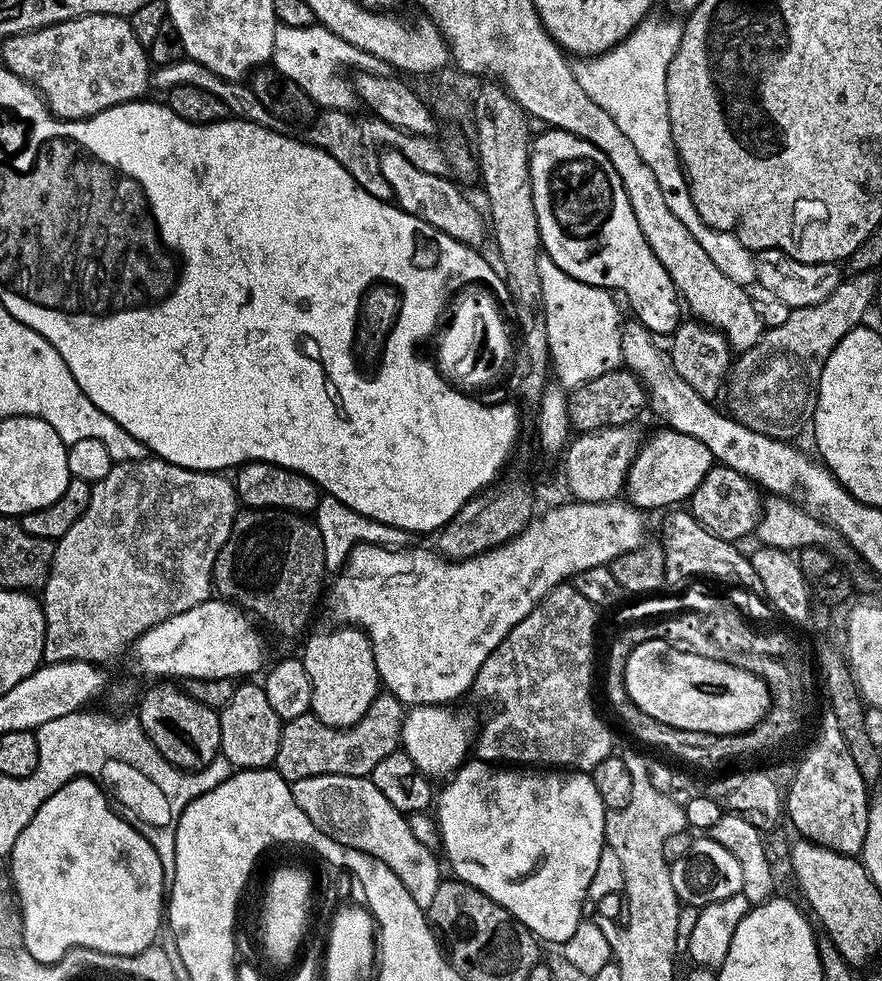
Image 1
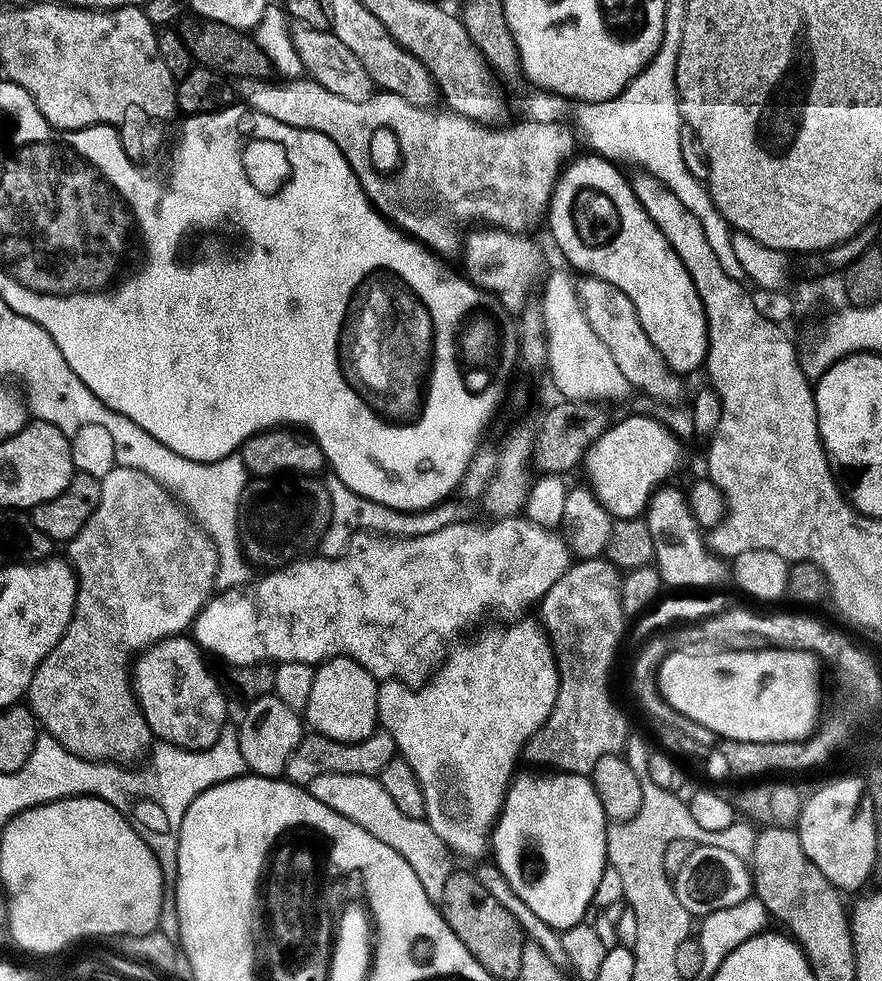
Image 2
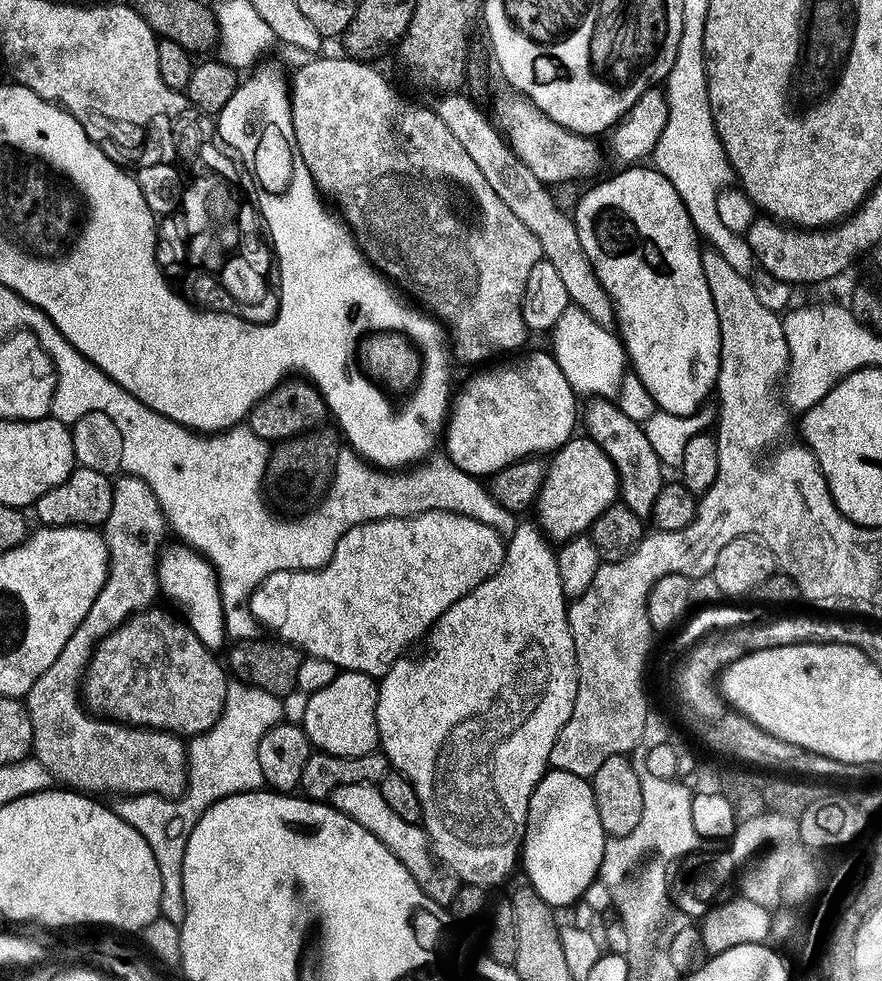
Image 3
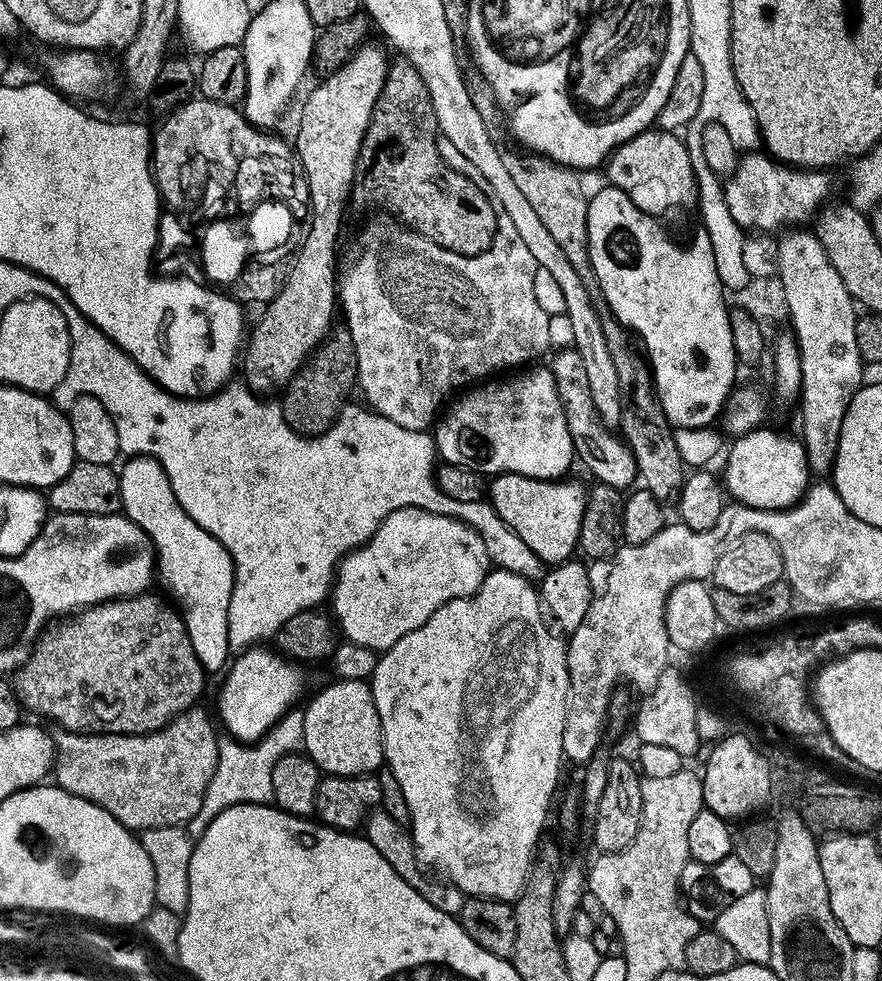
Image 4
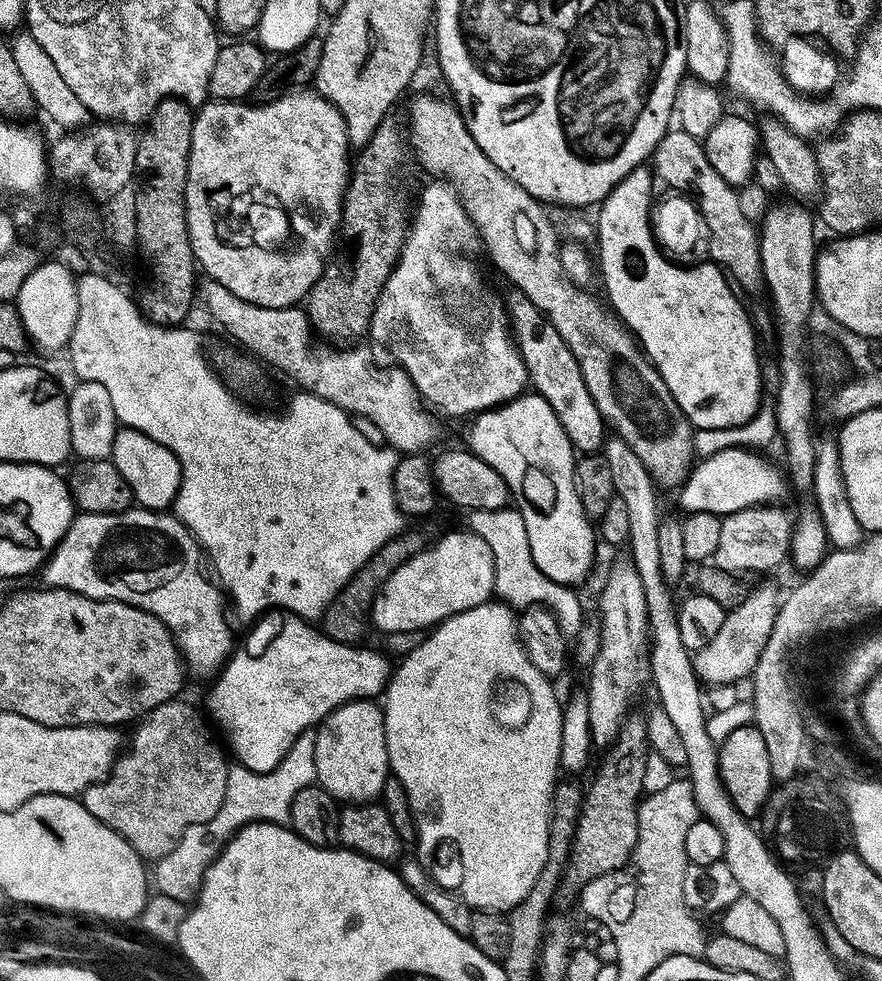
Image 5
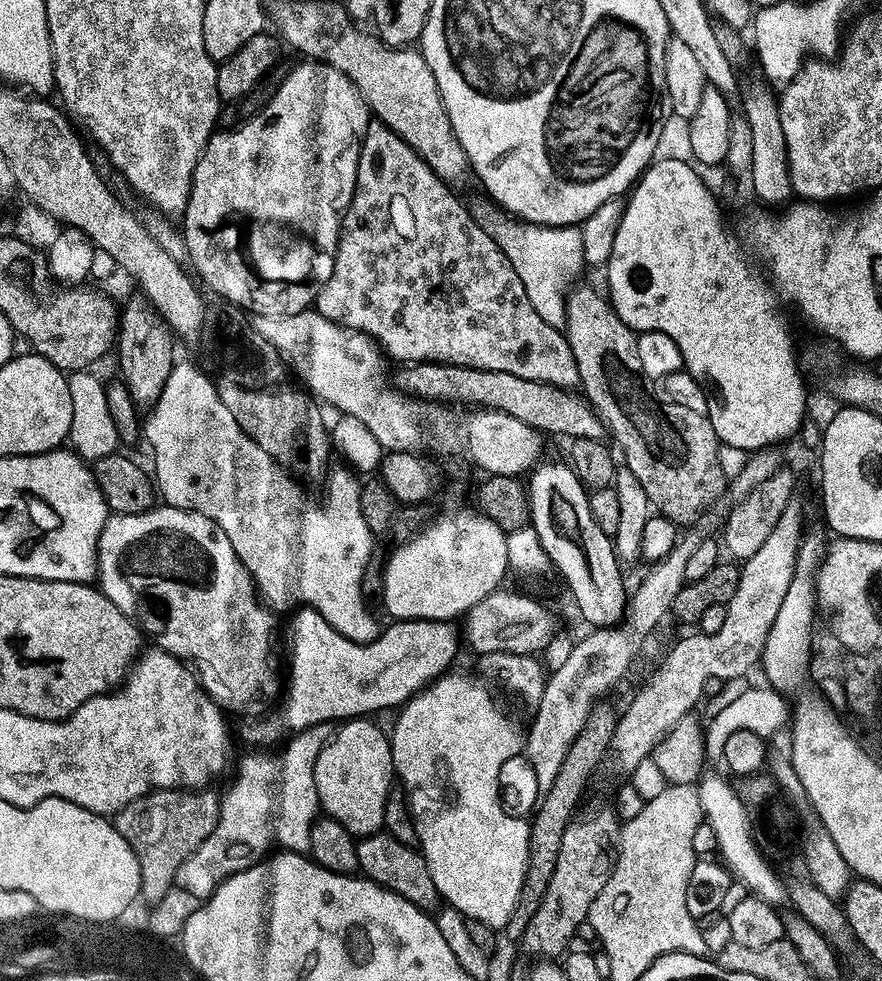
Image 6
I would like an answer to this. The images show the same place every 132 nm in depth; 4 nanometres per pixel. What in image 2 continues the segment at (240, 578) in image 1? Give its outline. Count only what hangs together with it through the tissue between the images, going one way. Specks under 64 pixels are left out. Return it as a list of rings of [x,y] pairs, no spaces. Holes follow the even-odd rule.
[[[292,474],[280,482],[280,492],[272,492],[271,486],[268,485],[271,483],[267,479],[249,479],[240,499],[241,549],[253,565],[261,564],[264,570],[283,568],[293,560],[307,557],[313,551],[311,548],[323,541],[328,523],[332,521],[332,493],[327,483],[323,484],[320,478],[312,474]]]

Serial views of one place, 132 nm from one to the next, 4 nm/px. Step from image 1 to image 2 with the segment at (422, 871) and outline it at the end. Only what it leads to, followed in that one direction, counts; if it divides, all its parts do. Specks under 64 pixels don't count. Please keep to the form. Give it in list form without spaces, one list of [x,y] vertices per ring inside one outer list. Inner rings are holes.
[[[318,774],[314,782],[306,785],[310,794],[318,798],[330,810],[338,810],[342,818],[350,818],[350,822],[358,822],[362,830],[374,834],[378,842],[386,842],[390,850],[398,850],[406,862],[414,869],[414,875],[418,882],[422,882],[422,890],[426,890],[426,898],[433,902],[439,902],[442,898],[442,890],[446,887],[446,878],[454,871],[454,853],[452,849],[434,834],[434,830],[428,825],[427,819],[419,820],[410,818],[398,810],[398,805],[391,800],[382,790],[379,779],[374,776],[363,776],[362,774]]]

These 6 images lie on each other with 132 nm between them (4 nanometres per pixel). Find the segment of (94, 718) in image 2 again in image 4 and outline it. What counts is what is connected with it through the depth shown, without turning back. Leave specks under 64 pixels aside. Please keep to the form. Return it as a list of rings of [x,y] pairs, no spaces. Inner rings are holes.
[[[200,706],[189,708],[180,716],[175,716],[165,728],[147,732],[145,736],[119,736],[109,732],[85,734],[67,730],[57,733],[54,736],[54,777],[58,787],[102,806],[102,810],[114,814],[122,826],[137,834],[151,828],[175,828],[191,822],[198,810],[202,810],[206,788],[214,778],[220,757],[220,740],[216,736],[216,728]]]

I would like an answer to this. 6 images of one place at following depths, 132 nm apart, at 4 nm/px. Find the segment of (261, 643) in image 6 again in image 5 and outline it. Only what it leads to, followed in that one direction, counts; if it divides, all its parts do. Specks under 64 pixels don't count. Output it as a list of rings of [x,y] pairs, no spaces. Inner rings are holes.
[[[133,506],[128,511],[119,512],[118,514],[94,514],[93,512],[85,512],[77,515],[73,519],[72,525],[68,528],[67,534],[60,539],[59,546],[48,557],[42,569],[42,575],[44,575],[43,583],[49,588],[65,588],[66,590],[77,592],[83,596],[89,596],[95,600],[117,600],[118,602],[126,602],[130,606],[141,608],[150,614],[154,614],[172,631],[172,637],[174,637],[176,644],[180,648],[180,655],[185,665],[191,671],[193,668],[200,676],[210,675],[209,677],[211,677],[213,674],[220,672],[225,665],[225,661],[233,653],[234,641],[232,642],[232,628],[228,625],[227,614],[224,613],[224,604],[226,608],[225,593],[210,579],[209,573],[206,571],[206,556],[199,542],[196,541],[196,536],[175,514],[169,514],[167,511],[152,511],[148,508]]]

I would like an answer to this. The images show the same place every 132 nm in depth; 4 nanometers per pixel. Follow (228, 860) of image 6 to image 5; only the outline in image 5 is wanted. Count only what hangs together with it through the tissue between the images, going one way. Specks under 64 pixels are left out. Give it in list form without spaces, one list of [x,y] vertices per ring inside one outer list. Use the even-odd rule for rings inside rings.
[[[315,731],[301,733],[280,764],[268,773],[254,773],[241,766],[229,767],[226,798],[218,814],[214,814],[210,822],[190,826],[182,834],[182,838],[178,838],[174,850],[155,861],[155,891],[166,898],[174,898],[185,906],[191,905],[200,895],[200,887],[204,885],[204,872],[241,828],[257,822],[287,825],[294,794],[298,794],[298,790],[309,787],[315,781],[315,741]]]

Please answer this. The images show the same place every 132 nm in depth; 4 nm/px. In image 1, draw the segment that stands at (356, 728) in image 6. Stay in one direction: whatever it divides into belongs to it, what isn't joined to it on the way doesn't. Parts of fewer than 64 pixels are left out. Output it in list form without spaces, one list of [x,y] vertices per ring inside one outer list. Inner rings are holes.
[[[356,626],[335,627],[329,632],[314,633],[304,644],[302,659],[305,672],[309,676],[311,715],[319,718],[330,728],[349,728],[364,717],[366,710],[370,710],[370,706],[375,702],[382,685],[368,636]]]

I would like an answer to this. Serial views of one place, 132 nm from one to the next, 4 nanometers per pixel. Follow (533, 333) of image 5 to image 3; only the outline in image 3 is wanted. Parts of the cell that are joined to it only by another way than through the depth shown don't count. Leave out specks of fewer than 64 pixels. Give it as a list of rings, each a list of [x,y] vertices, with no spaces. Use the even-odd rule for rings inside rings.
[[[592,398],[586,404],[582,408],[583,431],[603,450],[606,458],[610,458],[616,471],[619,499],[636,516],[651,517],[654,498],[658,498],[658,490],[666,483],[666,468],[658,454],[654,454],[654,446],[650,446],[650,438],[646,438],[642,424],[628,418],[611,399]]]

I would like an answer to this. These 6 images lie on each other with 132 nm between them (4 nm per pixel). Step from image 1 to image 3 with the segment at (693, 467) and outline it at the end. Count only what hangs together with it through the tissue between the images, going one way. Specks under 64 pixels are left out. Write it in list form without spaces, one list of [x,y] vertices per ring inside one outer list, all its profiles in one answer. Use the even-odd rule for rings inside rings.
[[[584,434],[573,435],[551,459],[534,501],[534,520],[549,541],[565,542],[587,533],[601,513],[617,503],[618,481],[610,458]]]

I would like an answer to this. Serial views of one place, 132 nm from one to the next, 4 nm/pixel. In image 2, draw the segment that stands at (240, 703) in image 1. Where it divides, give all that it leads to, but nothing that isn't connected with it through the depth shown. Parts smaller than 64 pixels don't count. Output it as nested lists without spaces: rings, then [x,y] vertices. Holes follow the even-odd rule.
[[[275,694],[247,701],[246,707],[248,709],[238,727],[238,746],[242,750],[245,769],[253,776],[283,777],[290,754],[294,754],[306,735],[306,724],[301,713],[286,705]]]

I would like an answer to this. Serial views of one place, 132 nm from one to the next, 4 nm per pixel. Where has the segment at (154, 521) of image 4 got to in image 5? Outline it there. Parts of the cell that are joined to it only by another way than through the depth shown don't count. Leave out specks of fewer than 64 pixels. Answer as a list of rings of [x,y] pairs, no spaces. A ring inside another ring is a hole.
[[[122,426],[115,432],[109,459],[130,486],[133,501],[139,507],[165,511],[175,503],[177,492],[181,488],[181,463],[168,447],[141,431]]]

